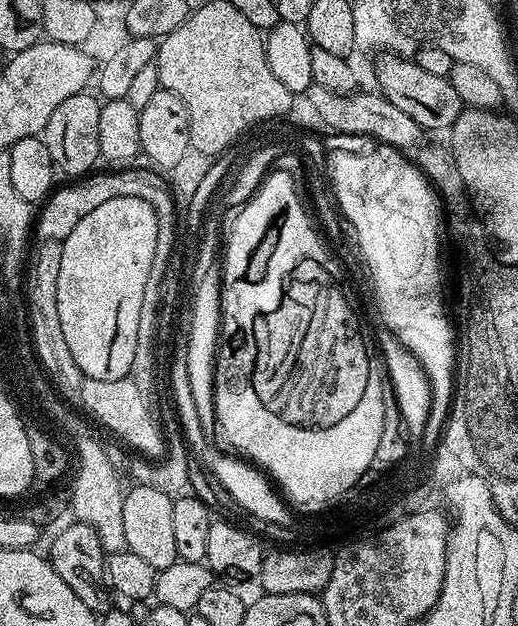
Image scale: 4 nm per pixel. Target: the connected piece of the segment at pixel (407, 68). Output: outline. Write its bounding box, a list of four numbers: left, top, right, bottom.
[376,52,463,132]

